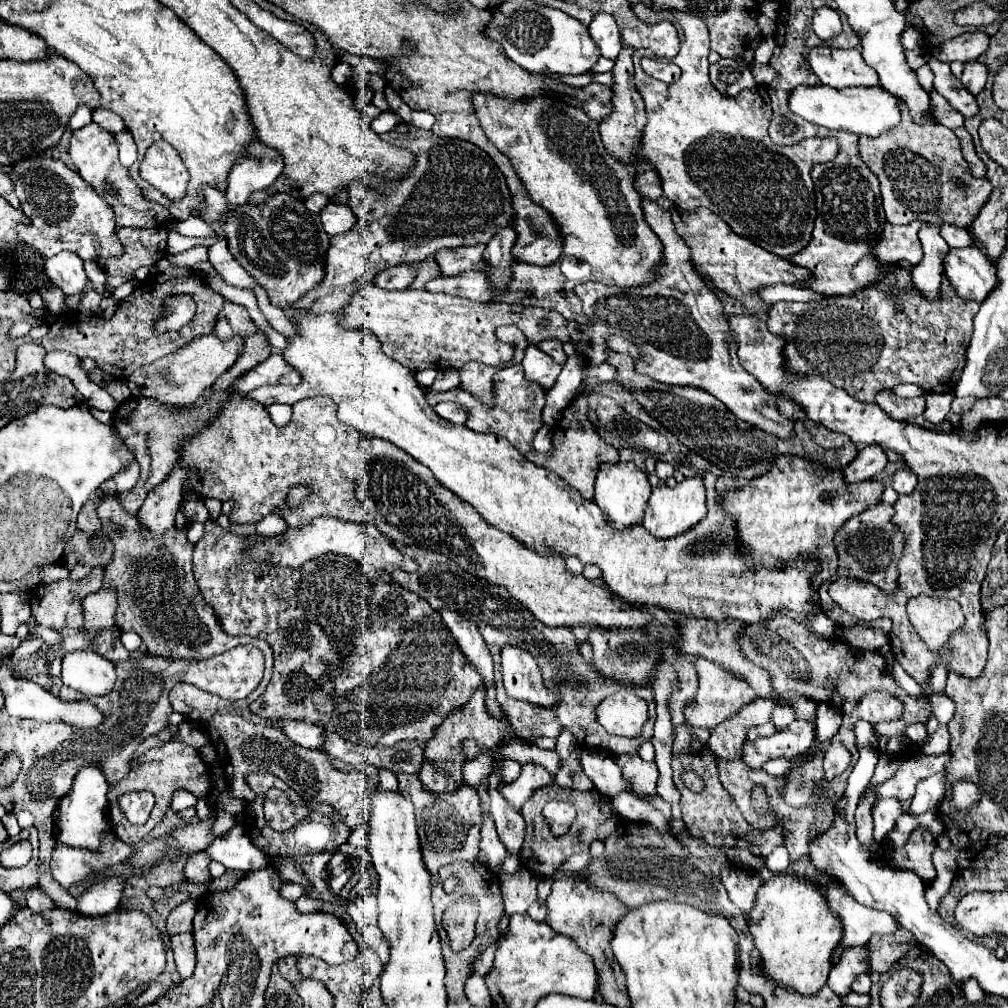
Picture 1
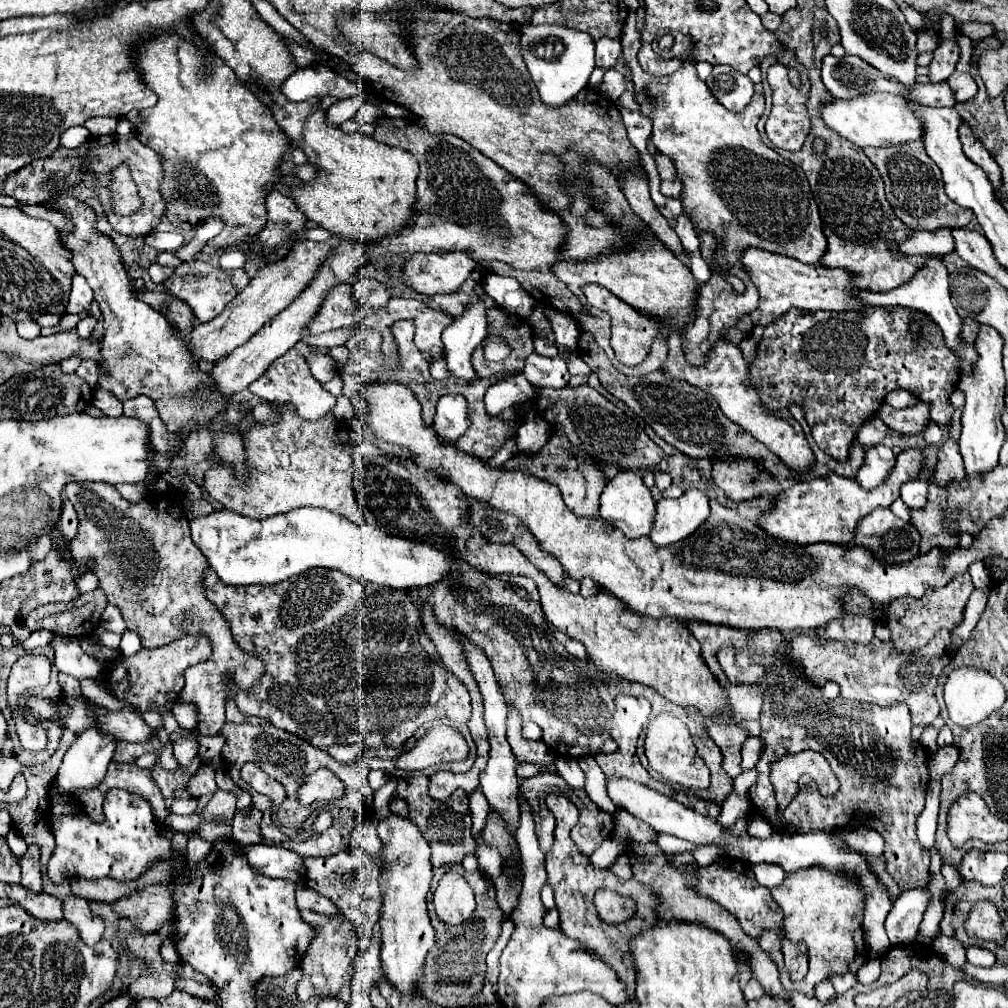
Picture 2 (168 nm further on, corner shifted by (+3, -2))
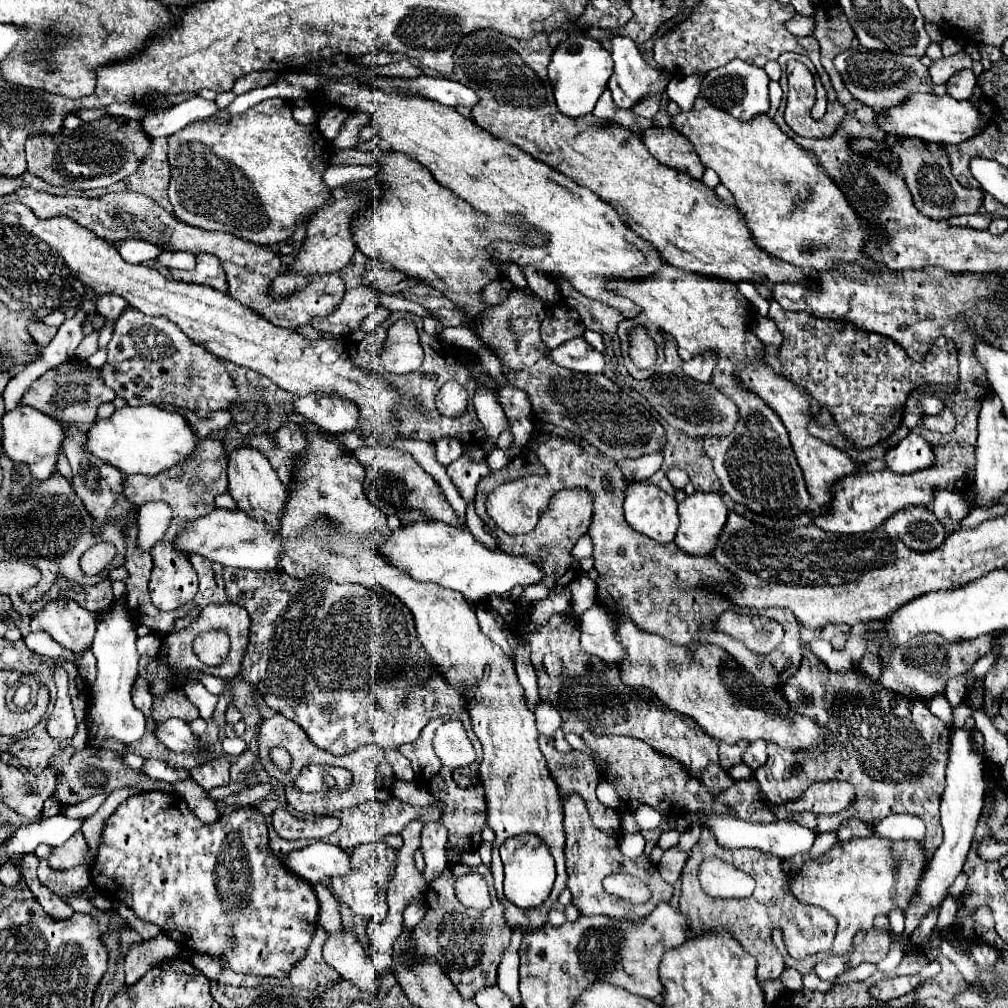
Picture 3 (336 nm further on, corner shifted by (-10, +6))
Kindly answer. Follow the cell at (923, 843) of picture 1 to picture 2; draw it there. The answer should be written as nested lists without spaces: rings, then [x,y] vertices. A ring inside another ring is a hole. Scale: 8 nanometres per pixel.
[[[752,630],[748,634],[748,644],[740,650],[736,650],[734,646],[726,646],[722,648],[716,656],[718,662],[726,674],[726,678],[732,684],[754,684],[760,686],[762,694],[764,694],[764,706],[760,712],[760,724],[764,726],[762,730],[762,738],[766,740],[766,750],[762,752],[760,762],[756,764],[760,776],[758,782],[754,784],[754,788],[750,788],[750,796],[754,796],[754,804],[772,820],[776,818],[776,798],[774,798],[774,786],[770,782],[770,766],[772,762],[780,760],[784,756],[784,752],[802,752],[802,750],[816,750],[822,752],[830,764],[830,768],[834,770],[834,774],[838,776],[840,788],[834,796],[798,796],[794,798],[794,802],[790,802],[790,806],[784,812],[784,822],[788,822],[788,826],[792,826],[792,832],[808,832],[808,830],[832,830],[832,828],[856,828],[862,824],[862,820],[872,826],[876,832],[880,832],[886,840],[886,850],[884,856],[888,858],[888,874],[896,880],[896,884],[900,886],[900,890],[914,890],[914,888],[924,888],[924,884],[928,882],[928,862],[930,856],[928,852],[920,846],[918,838],[916,838],[916,818],[920,816],[920,812],[924,810],[924,796],[926,796],[926,784],[928,784],[928,770],[926,770],[926,760],[928,754],[922,748],[920,742],[914,742],[910,738],[910,712],[906,704],[894,704],[894,706],[876,706],[876,704],[862,704],[862,702],[852,702],[852,700],[844,700],[844,698],[836,698],[836,700],[824,700],[822,692],[808,686],[806,682],[802,682],[804,678],[800,678],[800,674],[796,674],[792,670],[792,674],[788,670],[782,670],[780,664],[778,668],[770,666],[770,670],[766,670],[766,662],[768,654],[774,652],[782,652],[786,648],[788,642],[784,642],[782,634],[776,630]]]

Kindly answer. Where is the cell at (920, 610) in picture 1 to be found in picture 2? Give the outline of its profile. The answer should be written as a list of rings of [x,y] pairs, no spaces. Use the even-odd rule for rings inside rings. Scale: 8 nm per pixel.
[[[942,628],[924,648],[920,648],[918,654],[896,654],[892,644],[882,644],[876,638],[866,646],[838,640],[826,640],[824,646],[818,638],[806,634],[790,638],[788,650],[776,654],[776,658],[788,660],[796,670],[800,670],[802,678],[816,688],[822,688],[826,682],[836,682],[842,698],[872,702],[878,706],[906,702],[912,714],[912,726],[928,726],[938,718],[938,702],[930,700],[934,698],[934,692],[928,692],[928,680],[934,680],[952,656],[950,632],[946,628]]]

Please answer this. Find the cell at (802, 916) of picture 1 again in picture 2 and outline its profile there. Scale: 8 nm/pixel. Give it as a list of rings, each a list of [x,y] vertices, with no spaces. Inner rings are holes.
[[[798,870],[796,874],[788,874],[780,886],[770,888],[770,892],[784,912],[784,928],[764,930],[758,944],[778,964],[786,990],[802,990],[802,994],[812,998],[816,984],[828,980],[832,974],[846,974],[850,970],[850,960],[858,958],[858,968],[866,962],[866,944],[862,934],[864,898],[860,898],[860,890],[856,890],[854,882],[840,878],[840,874],[828,874],[826,870]],[[782,938],[796,944],[806,944],[808,948],[810,968],[802,980],[802,988],[790,980],[790,974],[784,968]]]

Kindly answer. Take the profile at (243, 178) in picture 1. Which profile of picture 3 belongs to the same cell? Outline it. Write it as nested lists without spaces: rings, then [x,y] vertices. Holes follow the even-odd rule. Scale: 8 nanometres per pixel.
[[[161,252],[161,256],[157,256],[157,262],[167,266],[167,268],[191,268],[193,262],[195,262],[195,256],[193,254],[187,254],[187,252]]]

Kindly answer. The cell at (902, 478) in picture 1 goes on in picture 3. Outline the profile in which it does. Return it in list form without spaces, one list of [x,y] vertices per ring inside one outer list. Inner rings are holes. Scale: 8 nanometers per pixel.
[[[937,490],[935,498],[933,498],[933,506],[929,506],[939,522],[947,528],[947,530],[957,530],[963,522],[963,518],[967,518],[973,510],[971,500],[965,494],[953,494],[949,490]]]

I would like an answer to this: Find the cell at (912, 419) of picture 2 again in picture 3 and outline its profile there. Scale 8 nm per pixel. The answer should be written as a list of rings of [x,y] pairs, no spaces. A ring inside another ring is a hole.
[[[945,406],[937,416],[923,416],[923,426],[933,432],[951,434],[955,430],[955,416],[953,416],[951,408]]]

